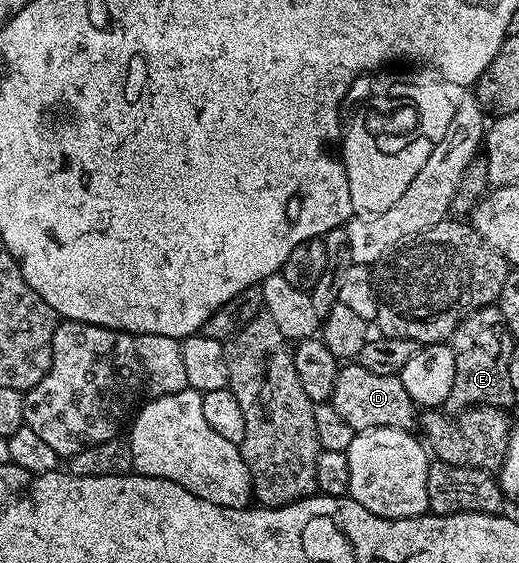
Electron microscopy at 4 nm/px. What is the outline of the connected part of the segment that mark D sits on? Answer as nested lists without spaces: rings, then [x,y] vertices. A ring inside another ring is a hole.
[[[345,364],[338,369],[331,405],[355,432],[376,426],[412,431],[419,422],[419,407],[407,396],[407,388],[403,388],[397,374],[376,375],[358,364]]]

